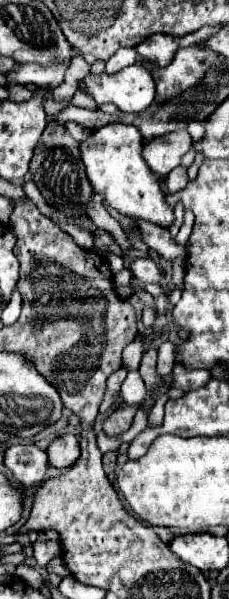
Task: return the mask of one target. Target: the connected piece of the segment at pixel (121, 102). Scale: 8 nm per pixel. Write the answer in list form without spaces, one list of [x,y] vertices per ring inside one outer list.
[[[140,64],[128,66],[114,76],[90,74],[84,82],[80,82],[80,88],[86,88],[98,106],[114,102],[120,112],[142,112],[156,96],[152,74]]]

